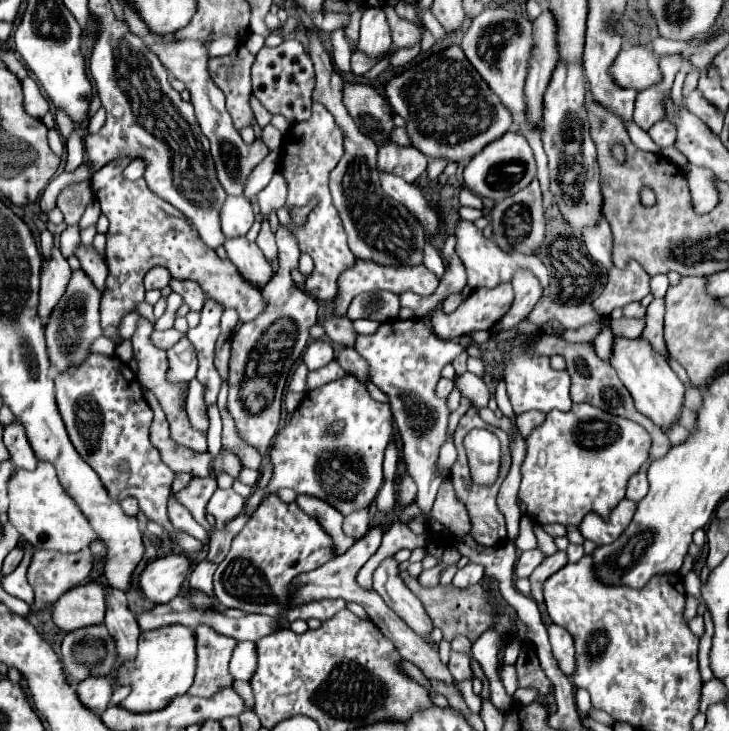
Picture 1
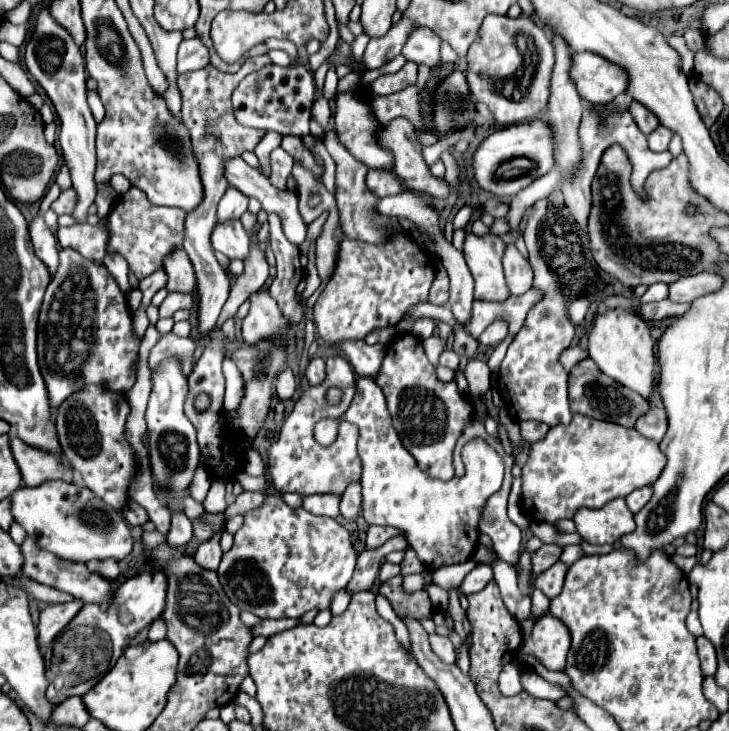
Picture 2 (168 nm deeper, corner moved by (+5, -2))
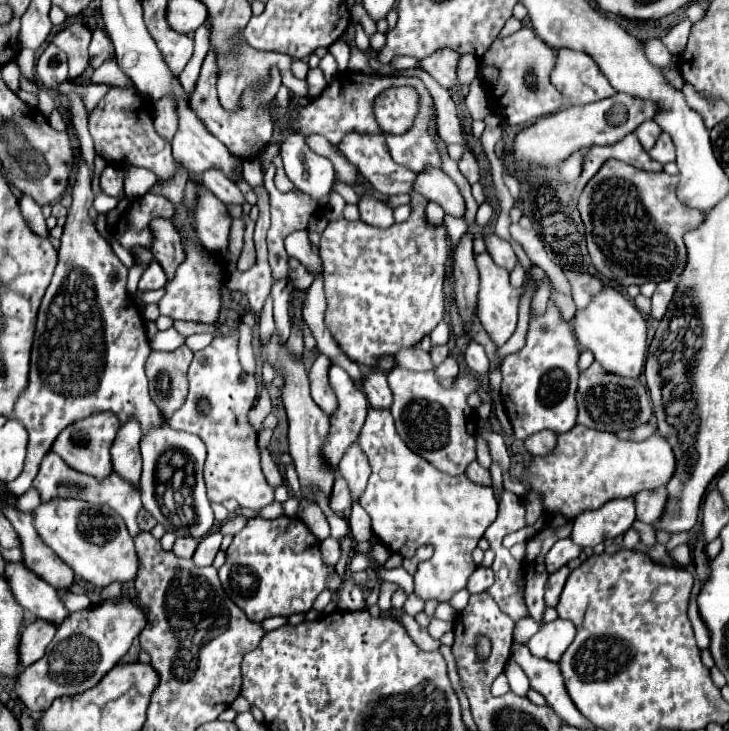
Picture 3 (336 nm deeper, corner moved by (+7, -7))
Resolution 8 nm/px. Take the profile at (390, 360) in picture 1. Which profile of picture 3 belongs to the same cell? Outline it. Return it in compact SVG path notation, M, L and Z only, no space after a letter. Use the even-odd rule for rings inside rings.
M393 368L387 372L389 388L393 392L391 414L403 442L409 450L435 464L439 472L459 476L467 464L475 460L475 434L477 434L477 412L467 404L471 392L483 392L483 382L473 374L463 374L453 380L451 388L439 384L433 372L411 372L405 368Z

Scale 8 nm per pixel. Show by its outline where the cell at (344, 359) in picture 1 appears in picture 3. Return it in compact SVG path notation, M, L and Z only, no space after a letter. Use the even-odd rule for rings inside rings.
M369 408L357 442L371 466L369 484L359 504L371 516L373 534L391 552L405 558L415 556L419 546L431 544L435 554L419 562L413 576L415 592L423 600L437 598L439 602L447 602L455 592L467 586L467 578L477 568L471 552L497 518L493 488L477 486L465 476L447 476L435 470L427 460L403 444L389 410Z

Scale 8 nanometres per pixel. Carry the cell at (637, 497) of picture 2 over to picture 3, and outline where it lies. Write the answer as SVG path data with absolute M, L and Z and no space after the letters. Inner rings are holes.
M655 488L647 492L639 492L635 496L635 508L637 508L637 520L645 524L653 524L659 518L659 512L663 512L663 504L667 500L665 488Z

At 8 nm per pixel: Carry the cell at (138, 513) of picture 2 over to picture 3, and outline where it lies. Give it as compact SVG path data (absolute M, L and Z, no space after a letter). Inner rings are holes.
M141 508L141 510L139 510L139 516L137 516L137 524L139 524L139 528L141 528L143 532L149 532L149 530L157 524L157 520L155 520L145 508Z

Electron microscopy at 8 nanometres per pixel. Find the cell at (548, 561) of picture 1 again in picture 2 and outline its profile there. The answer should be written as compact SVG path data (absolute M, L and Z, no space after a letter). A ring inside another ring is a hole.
M557 561L553 567L549 567L547 571L543 571L541 575L535 577L535 587L541 589L549 599L555 599L563 589L565 573L567 573L567 565Z

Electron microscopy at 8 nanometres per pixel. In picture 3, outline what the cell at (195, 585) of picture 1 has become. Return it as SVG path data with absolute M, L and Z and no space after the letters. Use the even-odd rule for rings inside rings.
M211 532L211 534L207 534L207 536L199 542L199 546L197 546L195 554L193 554L195 564L199 564L199 566L211 566L213 560L215 560L215 554L217 554L219 548L221 548L221 540L223 540L223 534L221 534L221 532Z

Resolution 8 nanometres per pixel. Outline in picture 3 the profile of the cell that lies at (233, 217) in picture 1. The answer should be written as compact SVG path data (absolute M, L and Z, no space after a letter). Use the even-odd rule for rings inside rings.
M203 172L203 186L207 190L211 190L223 204L237 204L237 206L245 206L245 196L243 192L231 184L231 180L227 180L227 176L223 176L223 172Z

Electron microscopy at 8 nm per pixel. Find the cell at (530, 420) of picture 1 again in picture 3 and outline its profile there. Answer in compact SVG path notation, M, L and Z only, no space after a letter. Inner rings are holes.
M541 430L541 432L535 432L531 434L527 440L525 440L525 448L527 452L531 452L533 456L543 456L547 452L551 452L555 448L555 438L557 434L551 432L551 430Z

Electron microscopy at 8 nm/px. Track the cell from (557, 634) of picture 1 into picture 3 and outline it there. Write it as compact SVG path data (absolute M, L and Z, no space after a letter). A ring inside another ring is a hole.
M553 620L541 624L539 632L527 642L527 648L533 656L545 658L551 662L559 662L571 640L575 638L575 626L569 620Z

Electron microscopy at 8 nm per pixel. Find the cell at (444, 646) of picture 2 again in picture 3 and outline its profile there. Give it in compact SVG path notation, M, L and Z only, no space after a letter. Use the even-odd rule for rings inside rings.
M405 614L405 616L403 616L403 626L405 626L407 634L415 640L415 644L419 644L419 648L423 648L423 650L427 650L427 652L439 650L441 642L435 640L435 638L427 632L427 628L421 628L421 626L415 622L415 618L411 618L411 616Z

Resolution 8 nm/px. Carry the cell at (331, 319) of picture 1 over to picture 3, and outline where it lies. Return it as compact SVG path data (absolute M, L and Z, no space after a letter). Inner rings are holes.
M369 368L363 378L363 392L373 408L389 408L391 406L391 390L387 378L381 370Z

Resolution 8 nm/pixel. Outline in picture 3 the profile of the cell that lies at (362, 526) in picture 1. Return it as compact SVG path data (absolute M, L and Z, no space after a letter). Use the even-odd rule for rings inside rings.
M353 444L347 450L347 456L343 456L343 460L341 460L341 476L349 484L353 504L359 502L359 498L367 486L369 474L371 474L371 468L367 464L367 458L363 458L363 452L359 452L359 446Z

